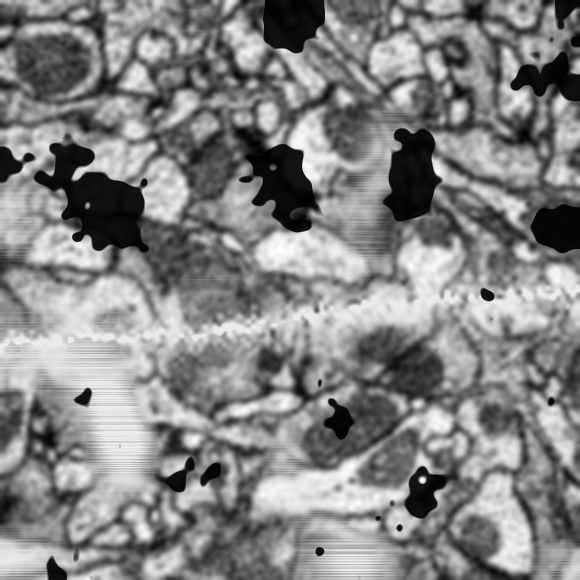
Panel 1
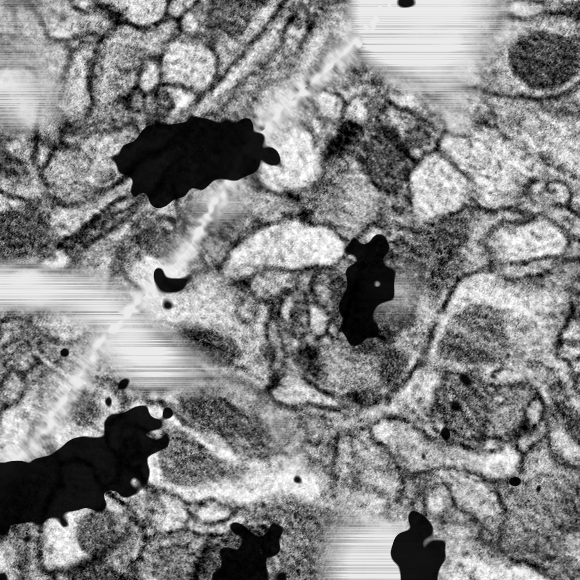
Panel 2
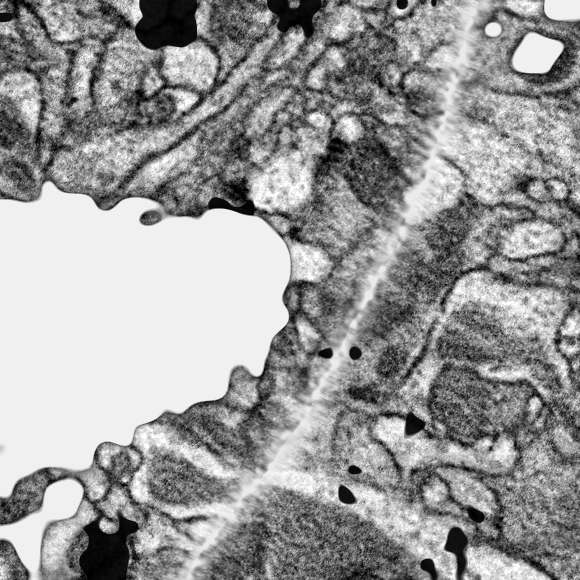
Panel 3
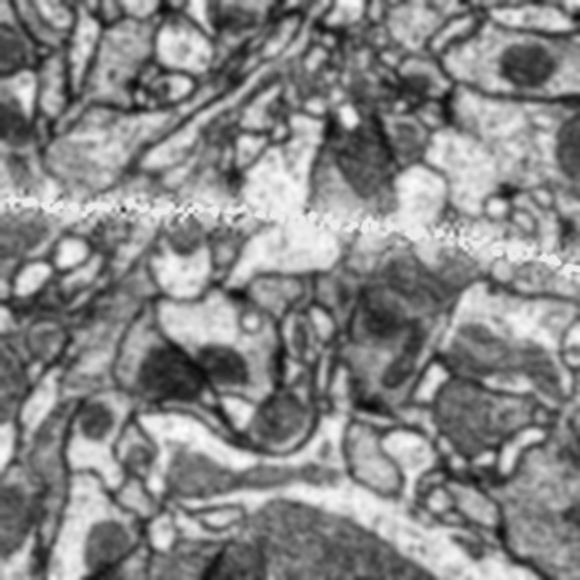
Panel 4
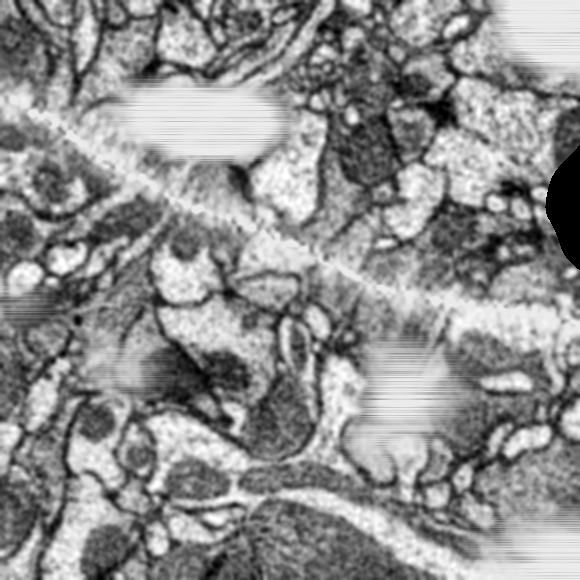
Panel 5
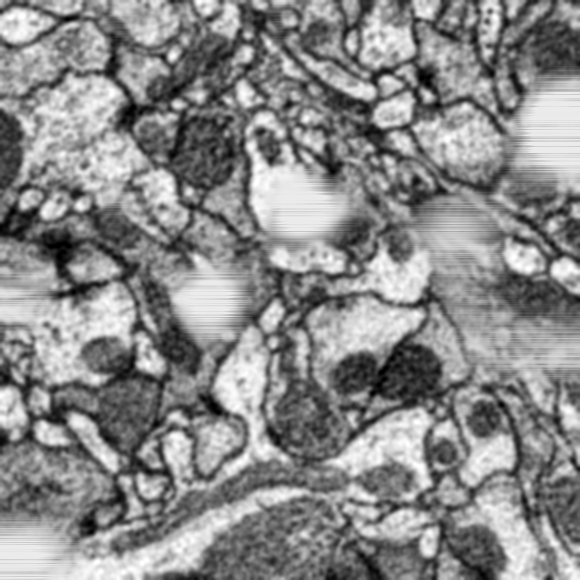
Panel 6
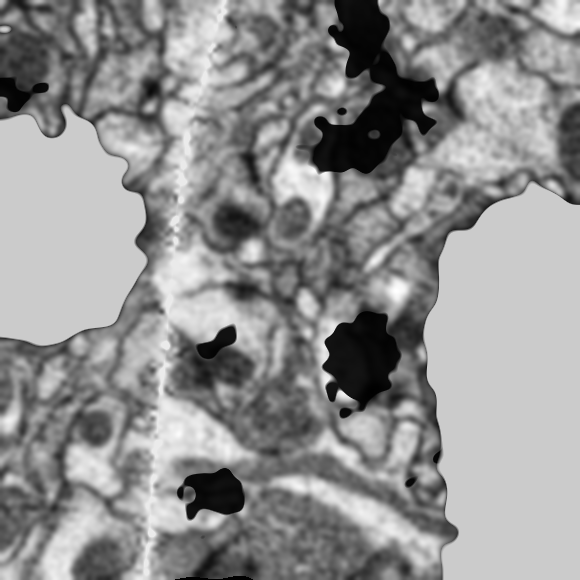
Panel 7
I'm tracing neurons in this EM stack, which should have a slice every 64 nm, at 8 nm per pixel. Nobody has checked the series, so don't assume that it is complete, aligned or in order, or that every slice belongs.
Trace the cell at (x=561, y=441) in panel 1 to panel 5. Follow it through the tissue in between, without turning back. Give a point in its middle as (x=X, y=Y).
(x=43, y=394)

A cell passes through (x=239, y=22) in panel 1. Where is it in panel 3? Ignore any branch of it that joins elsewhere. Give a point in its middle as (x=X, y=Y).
(x=339, y=58)

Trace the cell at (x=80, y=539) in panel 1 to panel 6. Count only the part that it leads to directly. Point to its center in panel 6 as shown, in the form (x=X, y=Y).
(x=103, y=516)

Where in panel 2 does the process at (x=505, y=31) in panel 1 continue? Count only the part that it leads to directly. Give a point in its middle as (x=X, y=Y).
(x=51, y=57)

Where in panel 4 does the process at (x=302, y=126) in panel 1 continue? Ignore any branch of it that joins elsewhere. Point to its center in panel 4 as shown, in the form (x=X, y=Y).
(x=283, y=176)

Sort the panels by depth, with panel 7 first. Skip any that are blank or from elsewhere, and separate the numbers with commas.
7, 6, 5, 4, 3, 2, 1

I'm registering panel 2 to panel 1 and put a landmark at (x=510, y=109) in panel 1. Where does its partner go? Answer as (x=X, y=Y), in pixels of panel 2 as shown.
(x=74, y=118)

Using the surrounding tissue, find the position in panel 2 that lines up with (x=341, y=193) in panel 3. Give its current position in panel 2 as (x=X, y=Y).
(x=353, y=176)

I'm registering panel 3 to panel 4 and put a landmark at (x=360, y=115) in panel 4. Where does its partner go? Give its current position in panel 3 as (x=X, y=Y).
(x=365, y=127)

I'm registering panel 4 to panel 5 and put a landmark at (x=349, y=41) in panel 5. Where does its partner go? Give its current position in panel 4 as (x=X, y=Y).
(x=346, y=42)

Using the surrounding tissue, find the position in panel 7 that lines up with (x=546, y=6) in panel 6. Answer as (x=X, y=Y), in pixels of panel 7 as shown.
(x=31, y=16)

